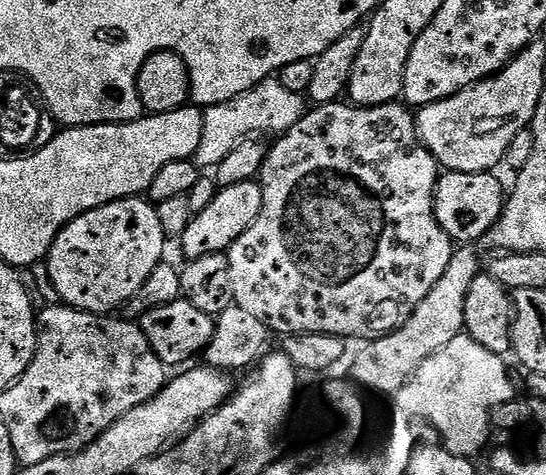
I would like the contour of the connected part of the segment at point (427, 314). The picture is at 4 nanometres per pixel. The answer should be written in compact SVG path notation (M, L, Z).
M454 248L451 263L447 263L447 271L443 271L439 283L427 291L423 303L415 307L411 316L392 333L362 344L365 346L358 351L353 361L353 377L363 388L373 393L394 395L416 374L416 369L424 360L463 333L467 291L471 291L471 283L483 269L483 261L481 265L473 249L476 248Z

